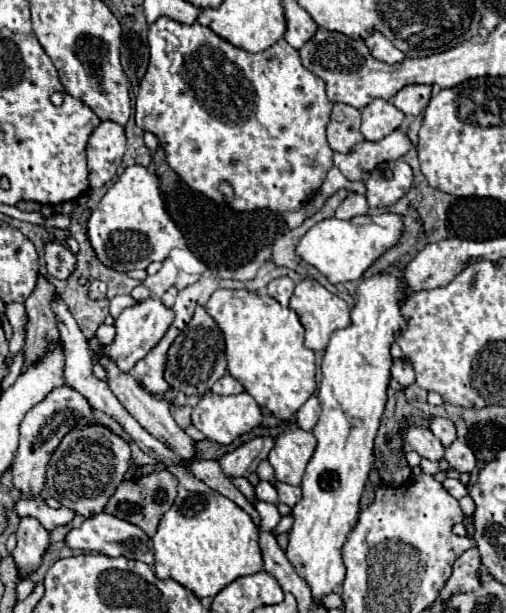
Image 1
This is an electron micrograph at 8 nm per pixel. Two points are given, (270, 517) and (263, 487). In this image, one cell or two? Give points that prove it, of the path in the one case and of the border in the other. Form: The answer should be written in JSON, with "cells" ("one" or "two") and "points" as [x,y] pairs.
{"cells":"two","points":[[258,499],[262,500],[263,502],[268,502],[277,506]]}

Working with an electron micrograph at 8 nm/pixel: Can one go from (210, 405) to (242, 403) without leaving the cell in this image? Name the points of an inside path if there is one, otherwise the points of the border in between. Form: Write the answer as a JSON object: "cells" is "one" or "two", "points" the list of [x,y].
{"cells":"one","points":[[227,404]]}

